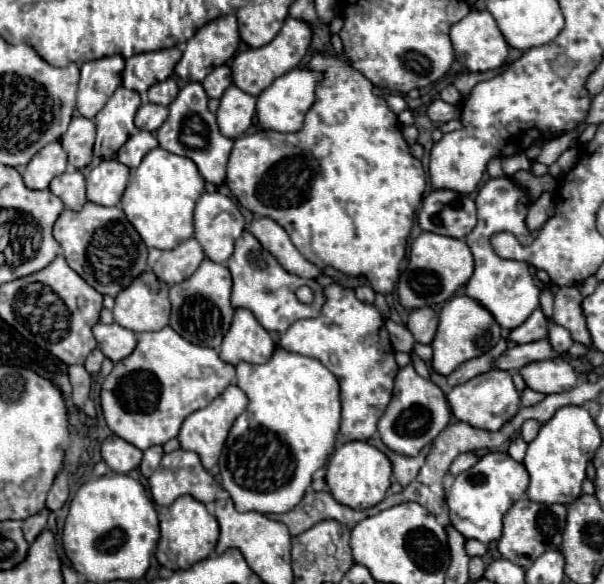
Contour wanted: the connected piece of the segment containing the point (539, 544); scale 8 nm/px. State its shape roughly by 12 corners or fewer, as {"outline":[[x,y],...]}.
{"outline":[[517,500],[503,518],[501,556],[529,568],[561,546],[563,504]]}

